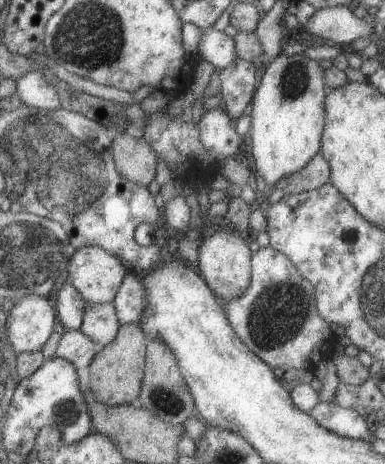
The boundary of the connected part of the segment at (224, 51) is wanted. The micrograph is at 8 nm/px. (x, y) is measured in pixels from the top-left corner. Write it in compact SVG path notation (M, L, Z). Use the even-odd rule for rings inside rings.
M213 27L201 31L195 53L216 69L226 67L236 58L233 39Z

